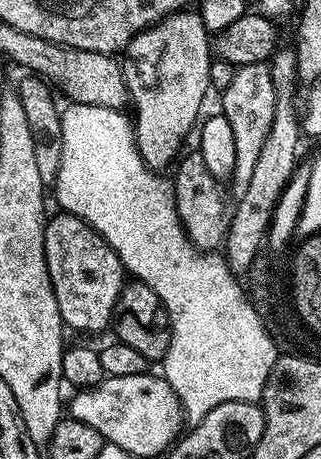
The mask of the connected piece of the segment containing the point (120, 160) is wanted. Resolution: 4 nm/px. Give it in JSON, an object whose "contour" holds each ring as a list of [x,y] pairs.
{"contour":[[[67,103],[60,112],[60,125],[62,128],[63,150],[59,162],[56,189],[58,188],[58,208],[63,212],[70,212],[74,216],[79,216],[85,224],[90,224],[98,233],[110,244],[110,249],[118,255],[122,261],[122,267],[127,273],[132,272],[160,298],[169,314],[170,336],[169,346],[165,358],[162,361],[163,377],[172,386],[174,392],[181,398],[183,411],[187,421],[195,424],[206,417],[216,406],[223,405],[228,401],[248,401],[255,403],[262,397],[263,388],[266,385],[268,374],[271,373],[272,366],[280,355],[279,347],[273,336],[262,321],[261,313],[250,298],[242,298],[240,290],[234,284],[233,271],[227,261],[212,250],[199,251],[191,243],[186,230],[182,226],[182,221],[178,218],[178,205],[174,202],[174,190],[169,179],[161,180],[159,173],[143,160],[138,152],[138,142],[134,134],[131,121],[126,121],[126,112],[117,108],[105,108],[104,106],[88,106],[87,104]]]}

